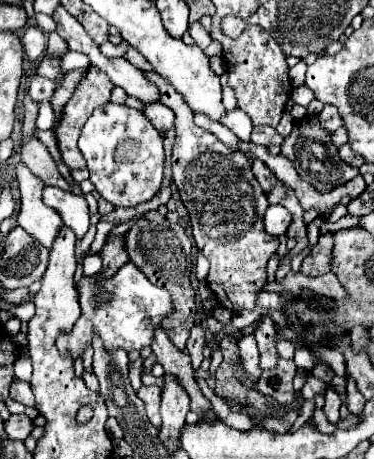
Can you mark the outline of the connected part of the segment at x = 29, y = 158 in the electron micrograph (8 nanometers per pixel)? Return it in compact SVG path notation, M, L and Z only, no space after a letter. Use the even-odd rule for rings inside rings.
M29 139L21 143L21 161L25 167L31 169L33 175L37 175L45 185L55 185L61 187L63 191L71 191L69 183L61 177L61 173L57 171L55 161L51 159L47 147L39 141L39 139Z

